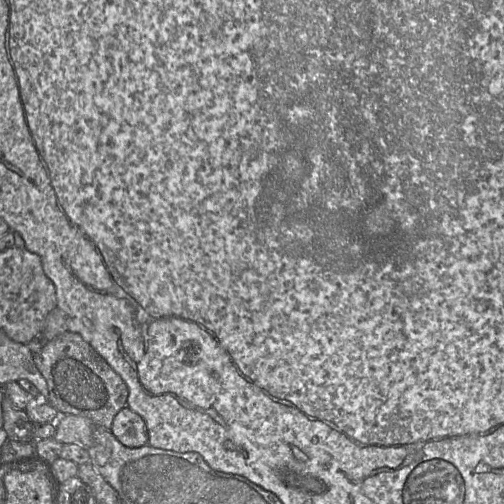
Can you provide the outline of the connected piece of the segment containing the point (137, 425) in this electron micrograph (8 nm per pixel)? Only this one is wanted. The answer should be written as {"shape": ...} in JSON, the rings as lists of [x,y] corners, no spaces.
{"shape":[[[128,405],[117,413],[110,431],[127,447],[136,448],[148,444],[148,430],[144,419]]]}

